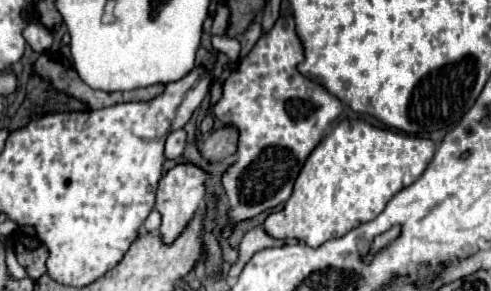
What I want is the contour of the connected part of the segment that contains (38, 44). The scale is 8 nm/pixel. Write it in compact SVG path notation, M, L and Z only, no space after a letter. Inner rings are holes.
M32 22L32 30L24 30L24 38L34 52L44 52L52 44L52 32L40 22Z

